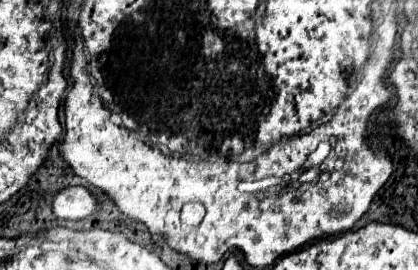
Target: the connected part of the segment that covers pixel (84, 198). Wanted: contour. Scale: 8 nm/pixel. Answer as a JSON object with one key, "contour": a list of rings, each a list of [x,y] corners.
{"contour":[[[68,186],[54,194],[52,212],[62,220],[84,220],[98,212],[98,202],[84,186]]]}

